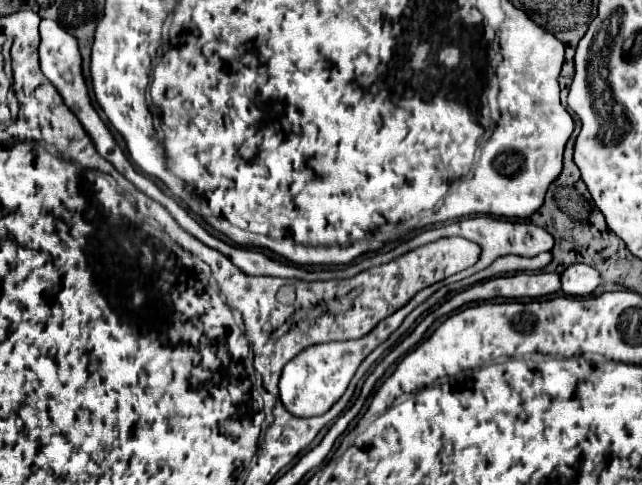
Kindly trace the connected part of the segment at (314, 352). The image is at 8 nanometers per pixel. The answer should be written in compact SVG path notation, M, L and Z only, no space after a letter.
M392 314L376 326L376 332L370 332L356 340L342 340L340 348L306 348L300 354L296 354L296 358L292 358L284 366L284 372L280 378L280 398L282 398L284 406L294 416L300 416L300 418L324 414L344 394L346 386L350 384L350 380L356 374L362 360L396 330L400 318L402 316L396 314L396 318L394 318L394 314Z

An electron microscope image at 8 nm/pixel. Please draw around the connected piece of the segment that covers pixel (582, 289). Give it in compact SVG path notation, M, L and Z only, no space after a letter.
M572 264L560 274L560 282L568 296L588 296L600 284L600 274L588 264Z

